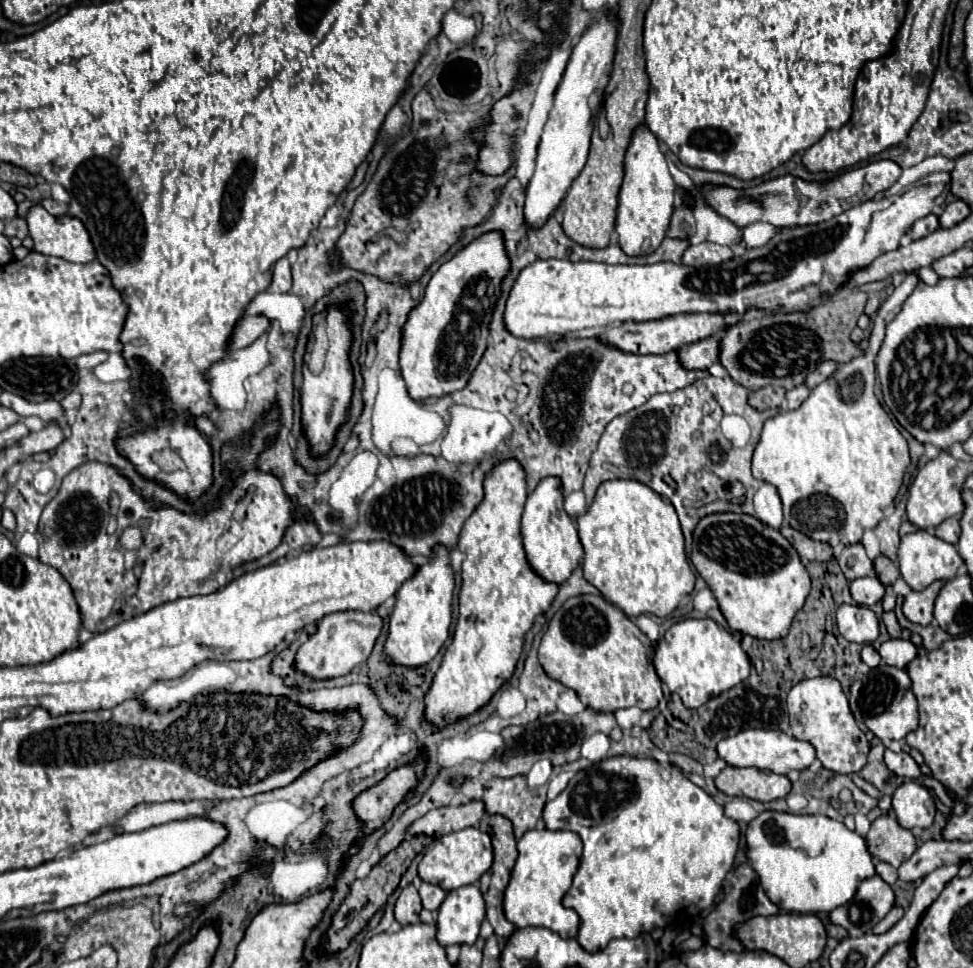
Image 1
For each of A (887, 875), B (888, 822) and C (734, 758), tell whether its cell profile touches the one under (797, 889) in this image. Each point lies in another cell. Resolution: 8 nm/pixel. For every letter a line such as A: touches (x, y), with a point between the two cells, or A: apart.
A: touches (874, 866)
B: touches (868, 848)
C: apart

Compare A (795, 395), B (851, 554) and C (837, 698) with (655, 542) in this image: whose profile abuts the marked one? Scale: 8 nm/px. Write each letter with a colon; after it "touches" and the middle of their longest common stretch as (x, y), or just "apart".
A: apart
B: apart
C: apart

